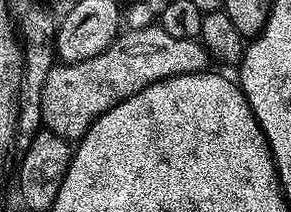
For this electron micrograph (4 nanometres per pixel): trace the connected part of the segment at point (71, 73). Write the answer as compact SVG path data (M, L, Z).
M159 26L137 28L134 32L122 31L103 54L83 62L54 64L47 82L43 82L41 95L41 122L59 138L76 142L107 110L119 106L131 94L139 94L147 86L172 76L206 71L211 57L197 40L174 38Z

